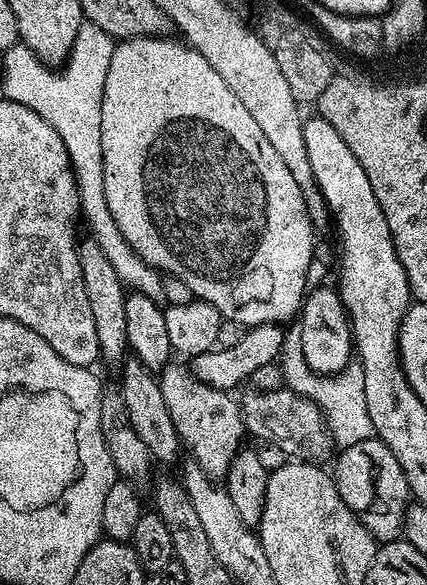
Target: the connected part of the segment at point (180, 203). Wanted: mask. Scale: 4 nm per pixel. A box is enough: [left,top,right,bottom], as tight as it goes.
[101,35,316,327]

